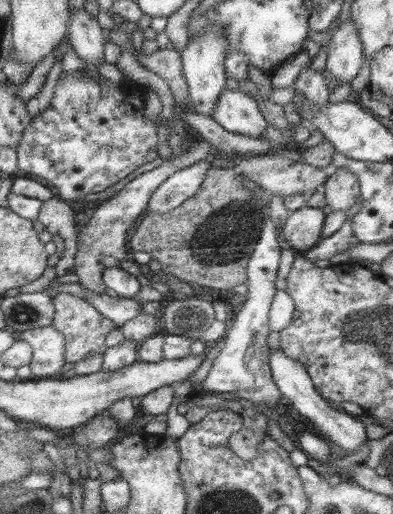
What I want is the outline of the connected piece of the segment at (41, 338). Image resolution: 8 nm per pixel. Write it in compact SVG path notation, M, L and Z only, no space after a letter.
M51 325L23 330L16 334L32 348L32 358L28 364L32 378L57 377L63 363L65 338Z

